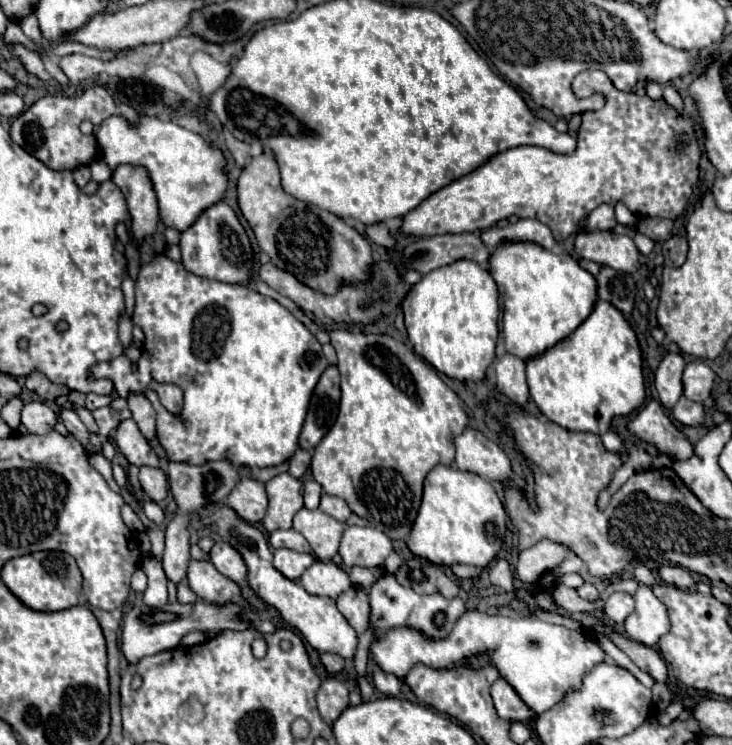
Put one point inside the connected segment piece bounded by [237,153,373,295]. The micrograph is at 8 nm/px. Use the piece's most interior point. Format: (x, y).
(324, 252)

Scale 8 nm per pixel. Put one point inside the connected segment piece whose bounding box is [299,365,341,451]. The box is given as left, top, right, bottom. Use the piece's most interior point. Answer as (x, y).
(324, 407)

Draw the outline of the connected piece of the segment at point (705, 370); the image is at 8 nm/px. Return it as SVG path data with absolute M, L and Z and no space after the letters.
M703 361L687 363L685 373L683 373L683 385L685 385L687 399L703 403L705 399L709 399L713 383L715 383L715 373L709 365L705 365Z

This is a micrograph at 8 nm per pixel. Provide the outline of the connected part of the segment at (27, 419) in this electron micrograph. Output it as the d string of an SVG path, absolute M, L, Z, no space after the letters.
M29 403L21 411L21 423L29 429L29 433L45 435L49 433L57 423L57 413L49 409L45 403Z

